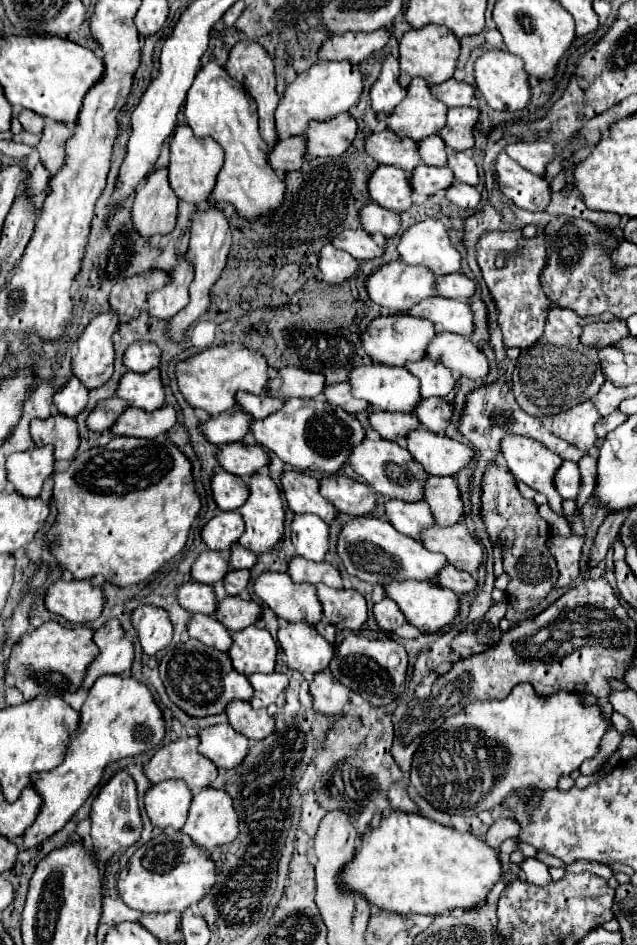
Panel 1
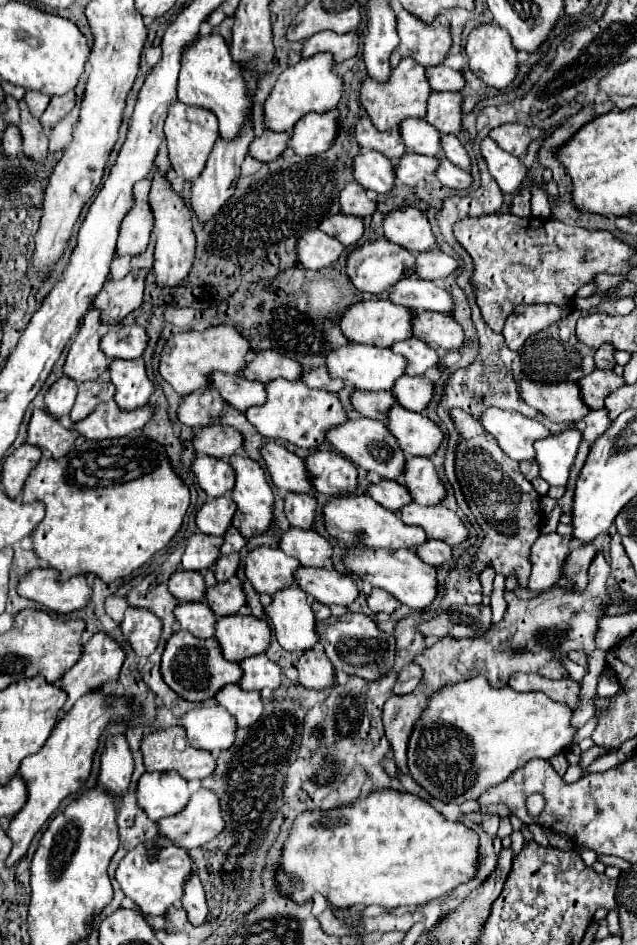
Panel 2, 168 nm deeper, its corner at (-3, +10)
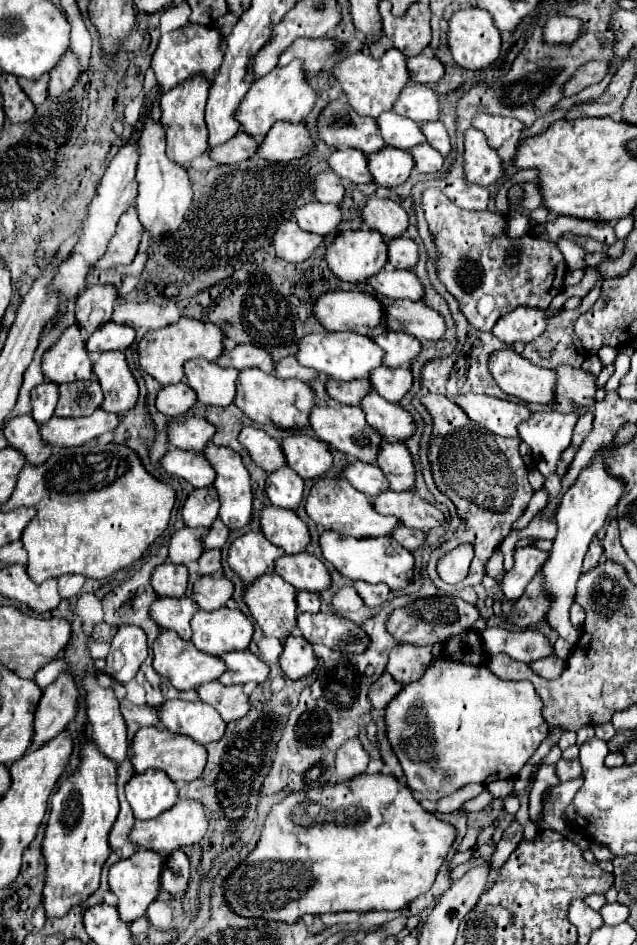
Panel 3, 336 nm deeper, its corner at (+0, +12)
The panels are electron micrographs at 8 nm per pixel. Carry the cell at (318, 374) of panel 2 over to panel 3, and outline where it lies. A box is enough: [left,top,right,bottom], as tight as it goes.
[276,356,302,378]

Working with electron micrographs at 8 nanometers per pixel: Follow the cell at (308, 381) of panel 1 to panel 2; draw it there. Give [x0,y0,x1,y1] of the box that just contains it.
[241,350,303,382]

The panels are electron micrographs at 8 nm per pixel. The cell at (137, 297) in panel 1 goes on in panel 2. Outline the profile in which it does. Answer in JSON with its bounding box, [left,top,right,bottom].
[91,270,147,324]

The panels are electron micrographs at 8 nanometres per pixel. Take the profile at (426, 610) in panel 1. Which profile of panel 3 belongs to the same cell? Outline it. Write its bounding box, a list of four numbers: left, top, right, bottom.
[320,530,414,590]

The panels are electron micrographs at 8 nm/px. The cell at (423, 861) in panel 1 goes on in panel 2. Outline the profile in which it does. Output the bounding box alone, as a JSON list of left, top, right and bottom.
[275,788,477,908]

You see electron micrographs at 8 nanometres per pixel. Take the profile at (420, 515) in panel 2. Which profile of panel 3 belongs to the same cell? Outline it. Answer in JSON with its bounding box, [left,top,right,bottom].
[374,492,444,530]

